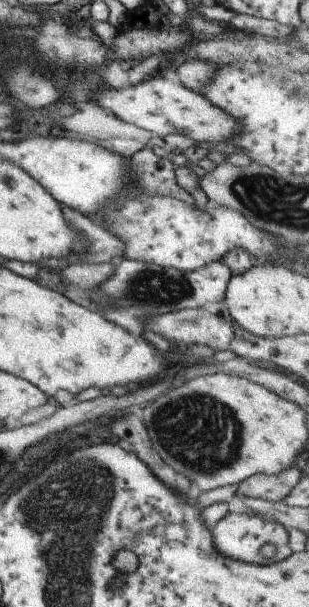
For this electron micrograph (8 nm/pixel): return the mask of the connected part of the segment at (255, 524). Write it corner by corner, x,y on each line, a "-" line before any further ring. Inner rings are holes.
227,512
211,528
211,537
217,553
222,553
225,557
247,563
263,565
268,562
267,558
262,558
260,553
258,553
260,552
260,546
264,546
264,544
270,544
270,546
275,548
274,556
271,557
270,561
278,562
291,553
288,547
288,531
278,521
254,513

